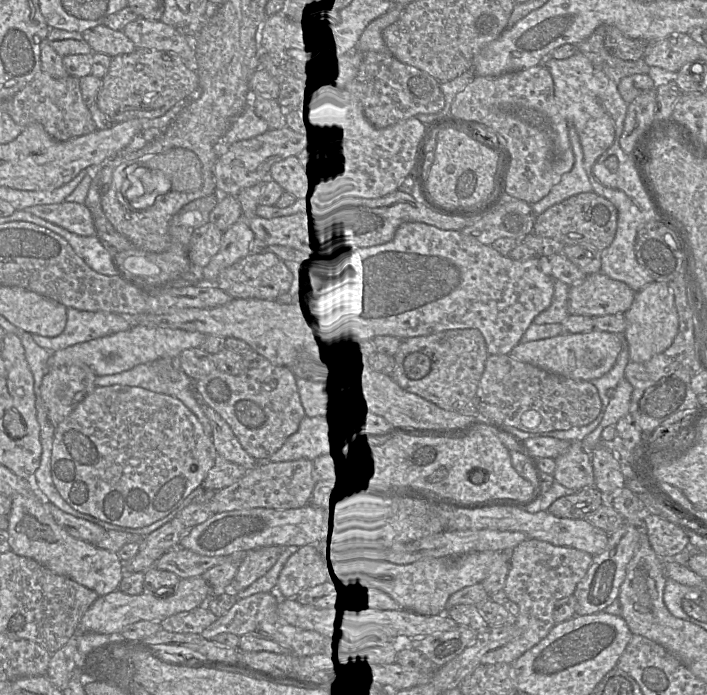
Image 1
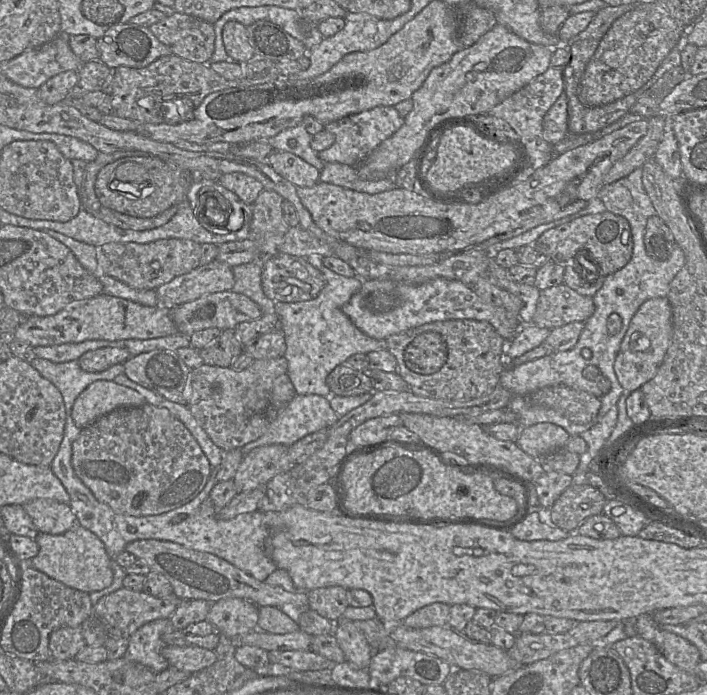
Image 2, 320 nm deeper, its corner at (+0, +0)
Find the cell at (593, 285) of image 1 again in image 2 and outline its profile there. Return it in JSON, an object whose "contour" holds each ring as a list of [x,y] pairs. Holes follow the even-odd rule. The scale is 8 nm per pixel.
{"contour":[[[560,284],[540,291],[532,324],[552,330],[571,322],[585,322],[594,311],[593,297],[580,295],[567,285]]]}

